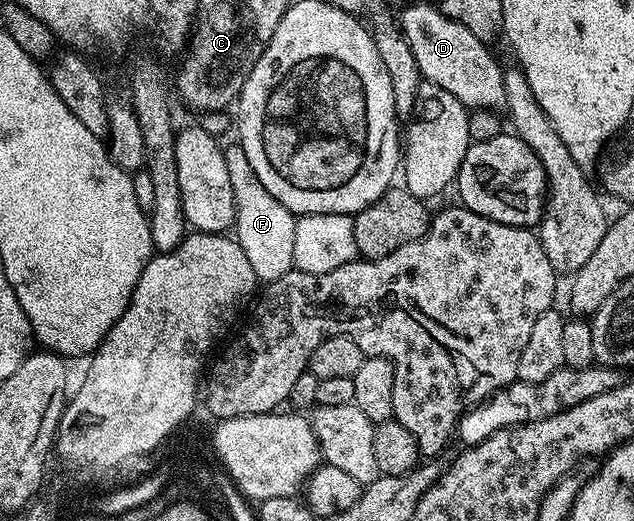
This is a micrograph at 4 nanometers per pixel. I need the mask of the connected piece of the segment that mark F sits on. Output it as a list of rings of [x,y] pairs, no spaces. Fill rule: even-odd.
[[[238,145],[226,148],[225,165],[229,165],[229,185],[233,185],[233,201],[235,202],[235,226],[233,237],[241,245],[249,265],[253,265],[253,273],[260,284],[266,285],[285,277],[294,268],[293,233],[295,232],[294,215],[261,181],[257,173],[253,173],[253,165],[249,165],[249,157],[245,157],[245,149]]]

